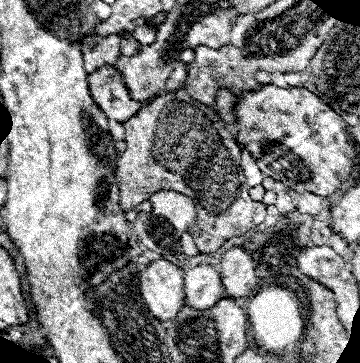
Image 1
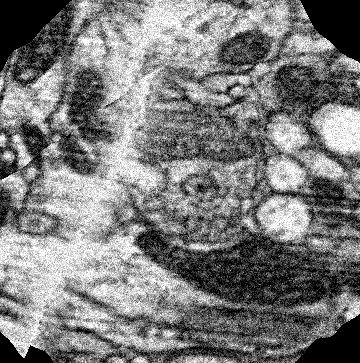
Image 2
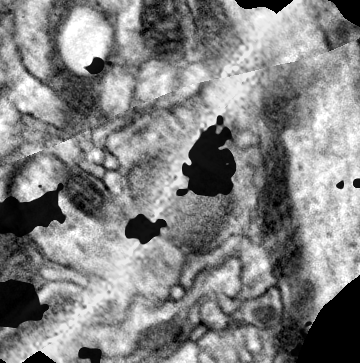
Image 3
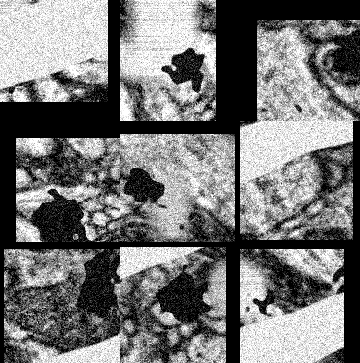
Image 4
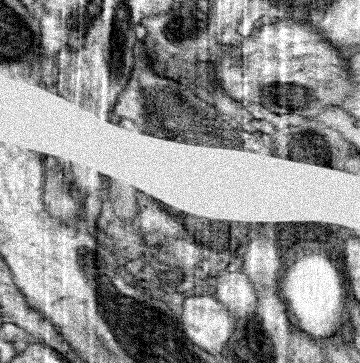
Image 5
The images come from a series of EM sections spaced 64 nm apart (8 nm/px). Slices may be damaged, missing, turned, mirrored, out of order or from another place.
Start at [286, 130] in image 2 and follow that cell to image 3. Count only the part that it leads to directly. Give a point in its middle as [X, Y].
[116, 96]

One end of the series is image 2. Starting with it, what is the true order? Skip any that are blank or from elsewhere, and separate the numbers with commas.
2, 5, 1, 3, 4

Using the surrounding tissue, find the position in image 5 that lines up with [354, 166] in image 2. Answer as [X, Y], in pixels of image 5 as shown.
[293, 326]

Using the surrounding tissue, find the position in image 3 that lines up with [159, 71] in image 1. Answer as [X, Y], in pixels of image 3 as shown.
[208, 279]

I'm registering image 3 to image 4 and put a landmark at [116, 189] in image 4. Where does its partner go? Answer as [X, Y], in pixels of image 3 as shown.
[129, 137]

